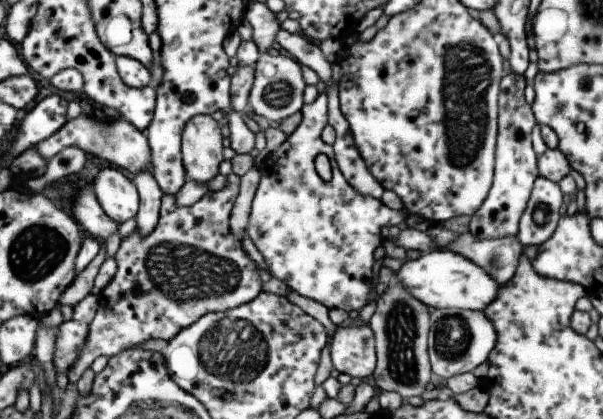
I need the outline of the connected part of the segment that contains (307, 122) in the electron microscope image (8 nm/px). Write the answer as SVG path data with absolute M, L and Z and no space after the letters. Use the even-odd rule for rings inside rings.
M325 91L319 94L312 103L303 104L303 107L300 109L300 113L301 121L297 125L296 129L287 136L285 141L283 141L283 143L281 143L275 151L267 154L263 157L263 159L261 159L261 161L259 161L258 165L254 166L257 168L259 181L250 205L246 225L247 235L251 240L251 243L253 243L254 247L262 256L267 266L267 270L269 271L269 277L274 277L279 281L282 281L286 287L290 289L290 291L295 291L295 293L297 293L297 295L301 295L301 297L307 297L307 299L318 301L327 309L343 309L343 311L346 311L347 313L349 313L349 311L360 311L361 307L369 303L371 287L373 287L372 292L375 291L375 282L371 285L371 279L373 277L371 267L382 245L382 237L379 233L380 229L382 227L392 227L399 225L399 223L403 223L407 215L405 215L402 210L395 211L393 209L389 209L383 205L380 199L375 199L369 195L361 195L361 193L357 193L357 191L355 191L355 189L353 189L353 187L351 187L351 185L343 179L341 171L337 169L337 163L335 163L335 157L331 146L329 144L325 144L319 137L321 129L327 125L327 95L325 95ZM319 154L325 155L329 162L331 172L329 181L322 180L315 172L313 163L315 157Z

